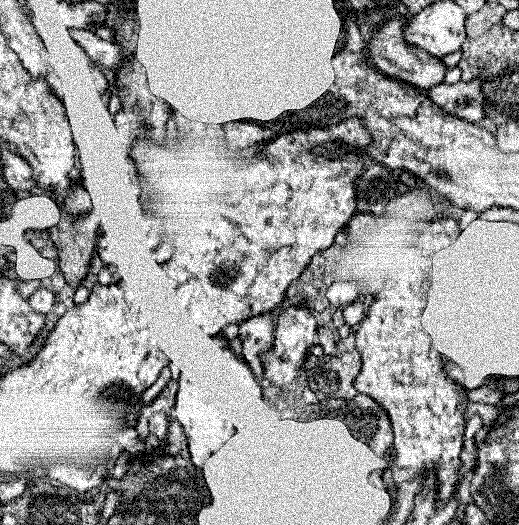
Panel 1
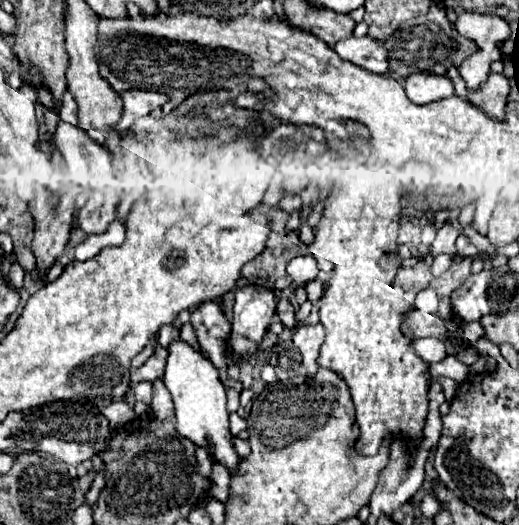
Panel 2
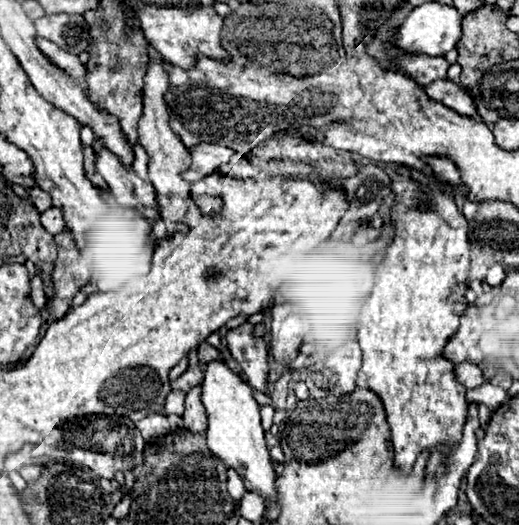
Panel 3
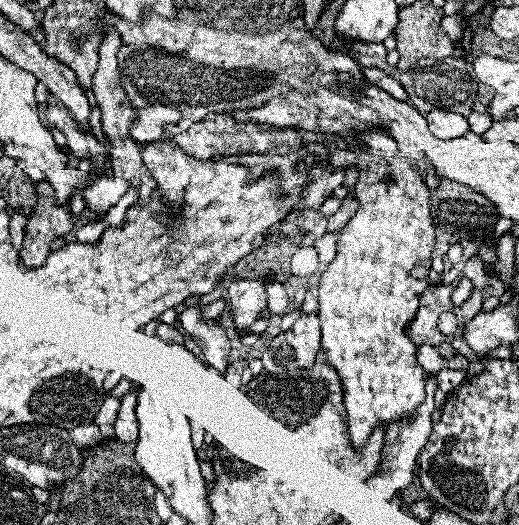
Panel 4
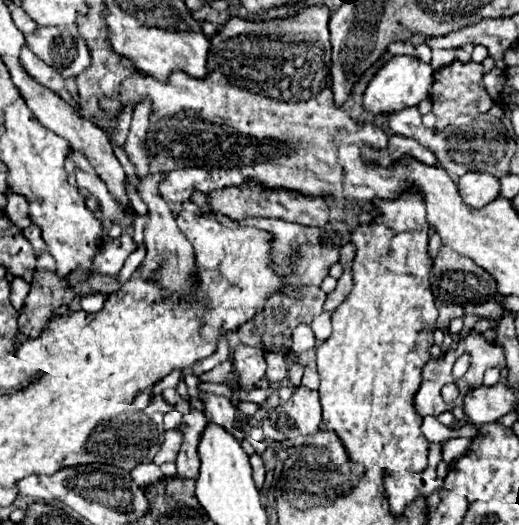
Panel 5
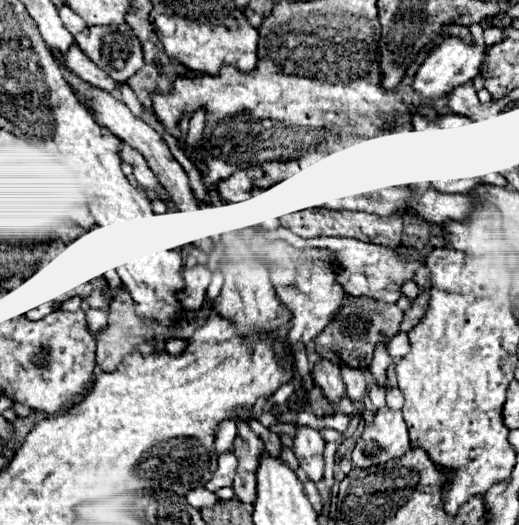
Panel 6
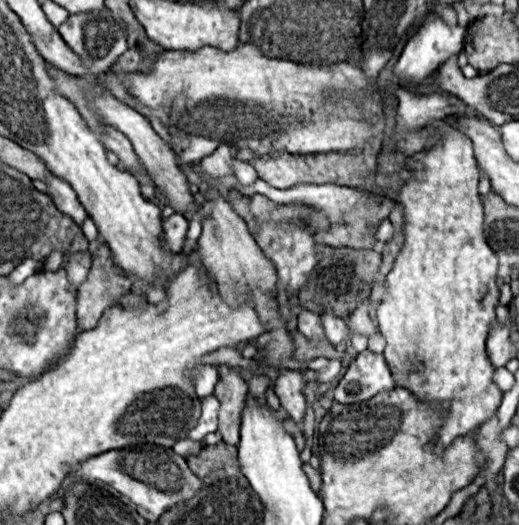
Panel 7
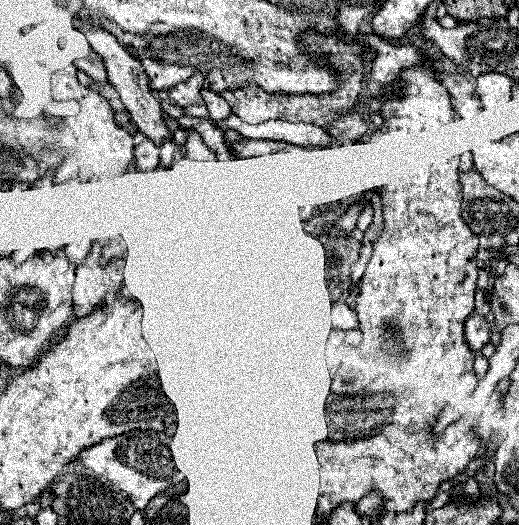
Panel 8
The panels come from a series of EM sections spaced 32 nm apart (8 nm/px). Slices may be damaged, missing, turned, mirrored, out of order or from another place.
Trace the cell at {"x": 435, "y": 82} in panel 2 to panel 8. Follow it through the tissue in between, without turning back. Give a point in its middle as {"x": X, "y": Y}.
{"x": 495, "y": 90}

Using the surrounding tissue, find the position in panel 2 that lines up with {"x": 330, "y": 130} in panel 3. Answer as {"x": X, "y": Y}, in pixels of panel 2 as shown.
{"x": 241, "y": 93}

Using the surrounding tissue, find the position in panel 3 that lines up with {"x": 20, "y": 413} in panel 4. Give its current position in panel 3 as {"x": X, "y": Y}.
{"x": 86, "y": 406}

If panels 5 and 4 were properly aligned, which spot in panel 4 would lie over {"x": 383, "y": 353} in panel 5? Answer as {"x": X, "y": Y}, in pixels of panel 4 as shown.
{"x": 384, "y": 278}

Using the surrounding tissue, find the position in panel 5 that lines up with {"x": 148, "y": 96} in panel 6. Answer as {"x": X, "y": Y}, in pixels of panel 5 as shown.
{"x": 92, "y": 95}

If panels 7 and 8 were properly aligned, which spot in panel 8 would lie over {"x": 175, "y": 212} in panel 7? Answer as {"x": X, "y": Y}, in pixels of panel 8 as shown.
{"x": 146, "y": 139}

